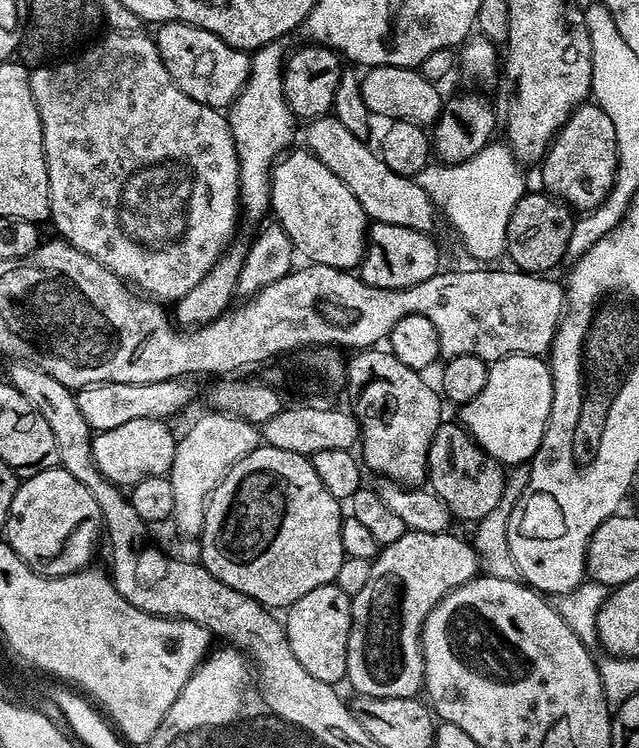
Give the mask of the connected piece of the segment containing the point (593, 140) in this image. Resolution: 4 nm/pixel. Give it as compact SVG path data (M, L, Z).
M585 102L578 105L570 114L570 118L560 127L556 137L552 139L550 156L556 161L552 165L548 165L548 162L541 163L538 168L540 180L546 186L544 188L555 199L563 201L577 213L587 214L591 212L607 198L608 191L612 189L612 183L616 177L618 154L616 153L616 139L614 138L614 122L610 122L606 110L602 110L600 105L595 102Z

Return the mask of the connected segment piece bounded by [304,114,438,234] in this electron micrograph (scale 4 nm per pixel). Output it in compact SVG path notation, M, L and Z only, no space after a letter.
M334 114L319 116L307 125L304 140L307 151L315 154L323 164L330 166L342 182L346 182L346 190L358 198L362 210L369 221L390 226L406 226L410 230L435 233L438 213L430 202L430 194L418 186L411 176L399 176L386 166L375 147L367 148L365 141L359 136L350 134L342 122Z

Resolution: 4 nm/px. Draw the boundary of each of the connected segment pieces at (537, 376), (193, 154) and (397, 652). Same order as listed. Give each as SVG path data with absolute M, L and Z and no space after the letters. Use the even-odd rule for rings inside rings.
M507 356L490 364L486 386L470 402L459 405L458 420L490 458L505 466L524 466L546 434L553 398L552 369L547 359Z
M113 31L105 40L97 39L91 46L85 47L83 51L71 58L61 59L59 63L49 62L33 67L28 73L28 81L30 94L34 98L34 106L38 110L38 118L42 126L42 142L48 171L50 220L51 223L56 223L56 228L60 231L57 233L90 258L102 262L106 270L110 270L119 280L133 289L139 290L145 297L157 302L175 302L190 294L190 290L194 290L194 286L198 286L198 282L206 278L210 266L218 262L218 258L233 239L231 236L236 232L236 219L239 221L242 216L240 163L236 153L236 143L230 134L227 115L219 108L194 102L194 98L184 93L173 82L166 66L160 61L155 39L151 35L142 35L139 31Z
M406 530L398 542L390 542L379 549L366 586L352 597L352 625L348 639L346 666L347 683L352 683L353 693L374 698L410 699L424 687L424 655L420 645L420 635L424 629L430 610L448 592L473 579L481 567L475 547L460 536L452 536L451 531L426 534Z

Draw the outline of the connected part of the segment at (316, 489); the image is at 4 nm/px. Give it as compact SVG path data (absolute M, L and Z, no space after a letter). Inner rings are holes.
M267 446L255 448L253 452L246 454L246 458L242 458L232 467L222 478L222 482L218 482L218 486L213 490L212 496L208 500L204 528L198 537L198 543L200 543L199 563L203 564L206 570L210 570L210 574L214 574L214 578L218 578L218 582L254 598L265 608L286 610L294 602L298 602L298 598L302 598L302 594L310 594L310 590L318 590L318 586L326 586L335 581L339 567L342 566L345 559L342 550L342 534L340 533L342 530L342 511L340 512L340 508L342 508L341 501L336 500L334 494L330 494L330 490L326 490L326 486L322 486L322 481L319 480L317 472L314 471L314 466L309 457L294 454L294 450L278 450Z

